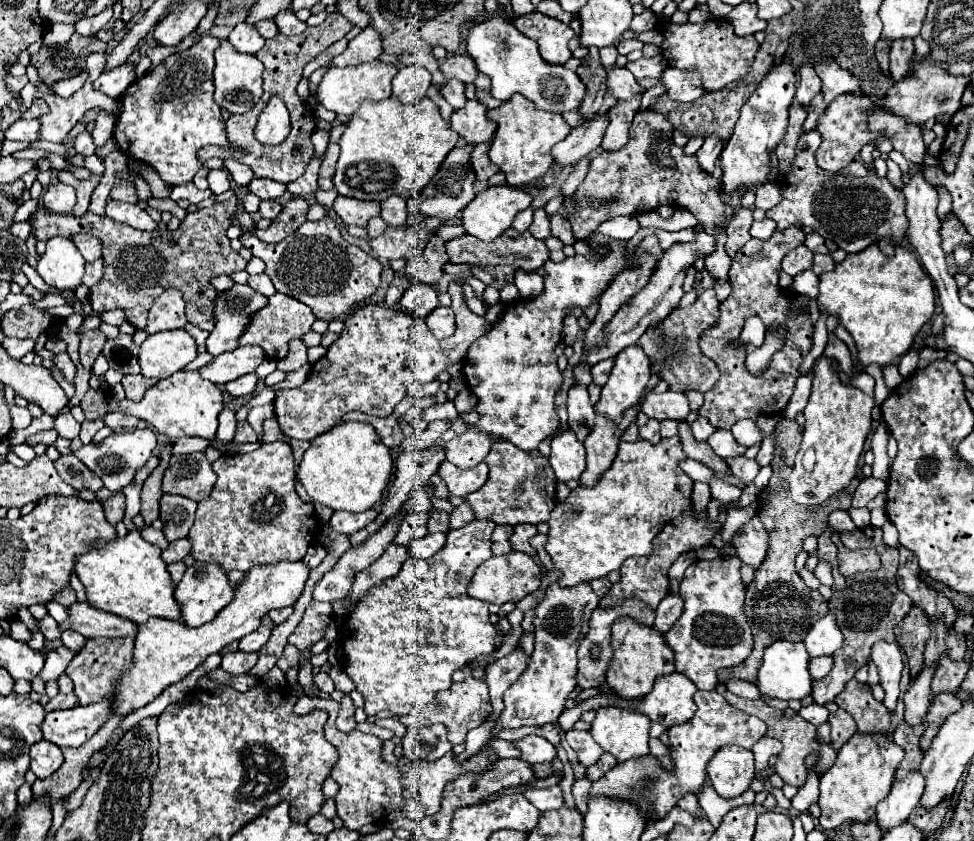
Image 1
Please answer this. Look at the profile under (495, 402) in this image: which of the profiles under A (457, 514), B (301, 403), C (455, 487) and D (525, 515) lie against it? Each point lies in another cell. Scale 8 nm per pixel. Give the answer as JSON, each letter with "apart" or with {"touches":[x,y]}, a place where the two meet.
{"A":"apart","B":{"touches":[475,340]},"C":{"touches":[461,467]},"D":{"touches":[520,447]}}

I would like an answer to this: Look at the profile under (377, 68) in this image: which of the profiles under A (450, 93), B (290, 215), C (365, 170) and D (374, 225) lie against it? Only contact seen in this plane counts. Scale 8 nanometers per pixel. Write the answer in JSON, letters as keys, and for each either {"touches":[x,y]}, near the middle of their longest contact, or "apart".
{"A":"apart","B":"apart","C":{"touches":[370,100]},"D":"apart"}

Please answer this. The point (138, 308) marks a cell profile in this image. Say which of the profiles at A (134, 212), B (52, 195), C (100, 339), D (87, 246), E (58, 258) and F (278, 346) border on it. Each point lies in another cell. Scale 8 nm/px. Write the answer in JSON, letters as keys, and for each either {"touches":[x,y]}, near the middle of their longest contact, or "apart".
{"A":{"touches":[128,225]},"B":{"touches":[53,212]},"C":"apart","D":{"touches":[95,237]},"E":{"touches":[59,235]},"F":"apart"}

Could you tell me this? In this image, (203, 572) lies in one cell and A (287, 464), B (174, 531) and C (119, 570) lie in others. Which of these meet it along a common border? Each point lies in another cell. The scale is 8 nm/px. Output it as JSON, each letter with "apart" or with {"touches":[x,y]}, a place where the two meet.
{"A":{"touches":[212,562]},"B":"apart","C":{"touches":[177,602]}}

